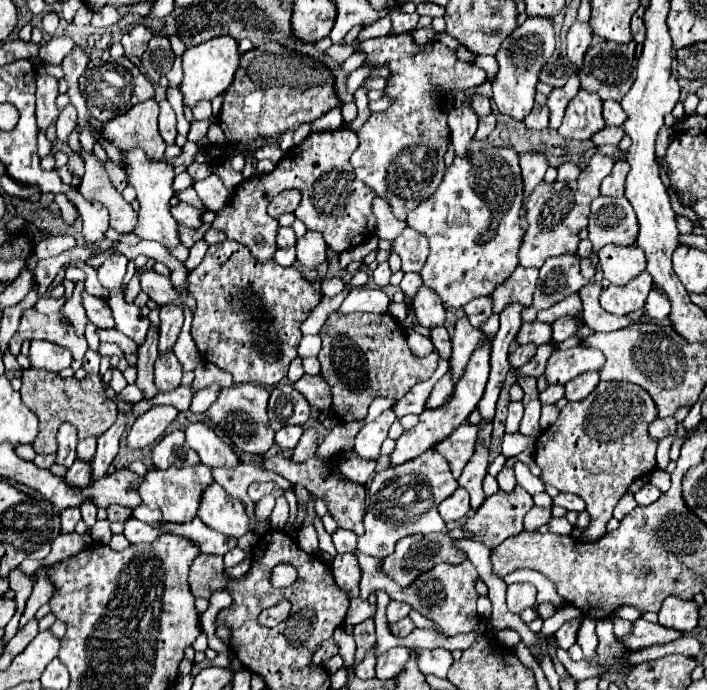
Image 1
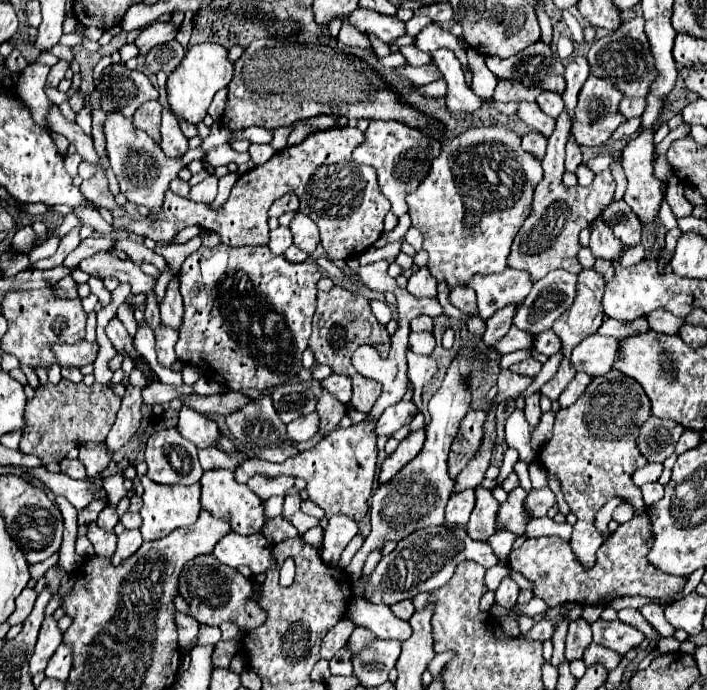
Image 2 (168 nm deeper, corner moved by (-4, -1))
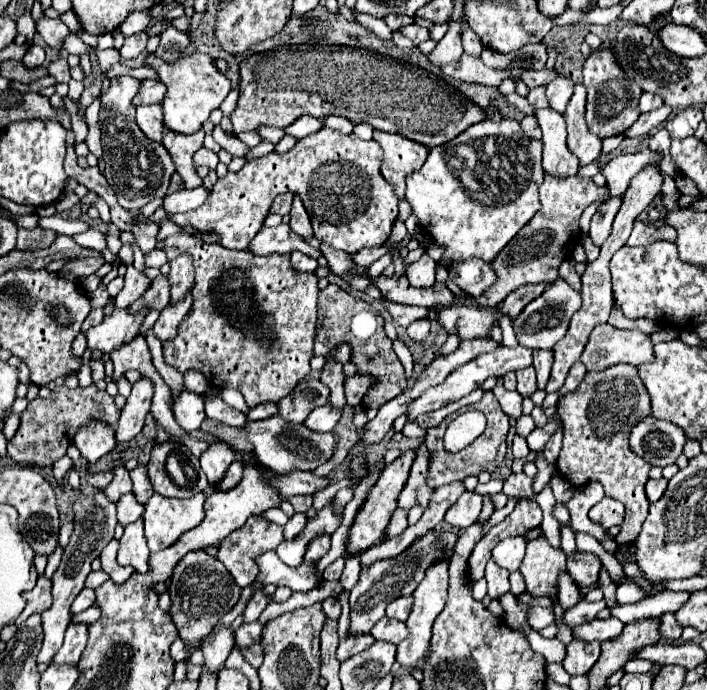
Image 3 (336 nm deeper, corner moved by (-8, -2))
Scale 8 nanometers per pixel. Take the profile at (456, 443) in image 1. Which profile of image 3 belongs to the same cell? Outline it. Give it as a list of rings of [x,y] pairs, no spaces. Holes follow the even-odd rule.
[[[484,392],[484,396],[470,404],[468,408],[460,408],[458,412],[446,416],[442,420],[442,424],[434,426],[428,430],[428,438],[426,438],[426,444],[428,444],[428,450],[432,452],[432,460],[428,464],[428,486],[430,488],[440,488],[444,484],[452,484],[452,482],[458,482],[458,480],[464,480],[466,476],[478,476],[480,472],[494,472],[506,458],[506,434],[508,434],[508,428],[510,428],[510,418],[502,412],[496,396],[492,392]],[[464,410],[480,410],[486,418],[488,418],[488,426],[486,430],[482,432],[482,436],[478,436],[470,446],[466,446],[464,450],[456,452],[456,454],[450,454],[444,450],[444,444],[442,444],[442,438],[444,438],[444,432],[448,428],[448,424],[458,416],[462,414]]]

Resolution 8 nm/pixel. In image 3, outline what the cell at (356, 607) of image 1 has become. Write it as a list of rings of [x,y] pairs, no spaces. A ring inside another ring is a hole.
[[[384,616],[384,618],[380,618],[376,622],[376,626],[372,628],[370,634],[374,636],[374,640],[390,642],[390,644],[400,644],[408,636],[408,628],[406,628],[404,622],[398,622],[398,620],[392,620],[392,618]]]

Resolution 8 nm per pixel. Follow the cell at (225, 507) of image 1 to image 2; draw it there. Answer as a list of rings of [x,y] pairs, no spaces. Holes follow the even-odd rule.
[[[218,469],[218,471],[204,471],[202,479],[202,507],[206,511],[210,511],[214,517],[218,519],[226,519],[230,523],[230,529],[238,535],[252,535],[252,533],[260,533],[262,525],[264,525],[264,501],[260,497],[256,497],[248,485],[236,483],[236,479],[232,479],[230,471]]]

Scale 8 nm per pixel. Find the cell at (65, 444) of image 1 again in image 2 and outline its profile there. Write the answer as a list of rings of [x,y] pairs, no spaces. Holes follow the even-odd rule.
[[[64,459],[64,461],[60,463],[60,467],[62,467],[62,473],[66,473],[66,475],[72,477],[72,479],[84,479],[84,477],[86,477],[86,471],[84,471],[84,467],[82,467],[80,461]]]

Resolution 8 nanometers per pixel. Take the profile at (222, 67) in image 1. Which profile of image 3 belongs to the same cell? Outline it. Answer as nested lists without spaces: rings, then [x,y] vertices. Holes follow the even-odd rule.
[[[156,54],[146,56],[146,66],[154,68],[158,80],[166,84],[168,92],[164,96],[164,126],[178,134],[194,134],[202,128],[204,120],[208,120],[210,112],[222,104],[222,100],[230,92],[230,80],[216,70],[214,60],[206,54],[192,54],[178,58],[174,62],[166,62]]]

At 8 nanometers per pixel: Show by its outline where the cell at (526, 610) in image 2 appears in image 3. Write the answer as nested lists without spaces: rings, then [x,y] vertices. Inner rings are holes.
[[[506,592],[502,598],[498,598],[498,602],[502,604],[502,608],[504,608],[504,612],[506,612],[506,616],[504,616],[506,624],[512,626],[515,631],[519,630],[522,624],[526,622],[528,606],[520,604],[512,592]]]

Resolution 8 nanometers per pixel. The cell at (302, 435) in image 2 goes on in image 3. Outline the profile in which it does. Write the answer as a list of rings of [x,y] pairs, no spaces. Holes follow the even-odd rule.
[[[324,404],[320,408],[314,408],[304,424],[308,424],[308,428],[316,432],[330,432],[338,424],[340,416],[342,416],[340,408],[332,408],[332,404]]]

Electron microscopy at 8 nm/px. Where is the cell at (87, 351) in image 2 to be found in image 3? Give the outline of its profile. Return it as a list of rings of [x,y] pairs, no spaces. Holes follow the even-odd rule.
[[[114,308],[114,312],[110,316],[106,316],[98,326],[90,328],[86,338],[88,338],[88,346],[92,350],[100,350],[104,354],[120,348],[126,342],[132,342],[132,338],[136,338],[140,334],[140,326],[146,318],[150,310],[144,308],[138,314],[128,312],[128,308],[118,310]]]

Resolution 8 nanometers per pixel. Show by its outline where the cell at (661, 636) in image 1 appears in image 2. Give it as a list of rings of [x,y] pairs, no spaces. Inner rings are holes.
[[[598,619],[592,623],[592,633],[594,633],[594,643],[612,649],[618,655],[624,655],[624,653],[640,647],[644,641],[642,631],[638,631],[636,627],[632,627],[628,623],[622,623],[620,619],[616,619],[616,621]]]

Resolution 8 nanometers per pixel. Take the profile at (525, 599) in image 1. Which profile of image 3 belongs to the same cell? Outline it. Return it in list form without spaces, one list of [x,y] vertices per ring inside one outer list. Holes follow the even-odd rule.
[[[488,560],[486,564],[486,582],[488,582],[488,594],[492,598],[500,598],[510,590],[508,570],[500,568],[494,560]]]

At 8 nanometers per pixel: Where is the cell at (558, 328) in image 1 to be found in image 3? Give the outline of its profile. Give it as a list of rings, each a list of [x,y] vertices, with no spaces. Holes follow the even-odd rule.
[[[536,350],[534,352],[534,370],[536,370],[536,382],[538,388],[544,390],[550,370],[552,370],[552,350]]]

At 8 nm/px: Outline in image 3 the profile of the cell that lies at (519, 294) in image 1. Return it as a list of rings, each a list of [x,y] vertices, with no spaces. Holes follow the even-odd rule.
[[[462,260],[460,264],[452,264],[452,268],[448,268],[448,278],[470,296],[480,296],[496,282],[494,270],[484,260]]]

